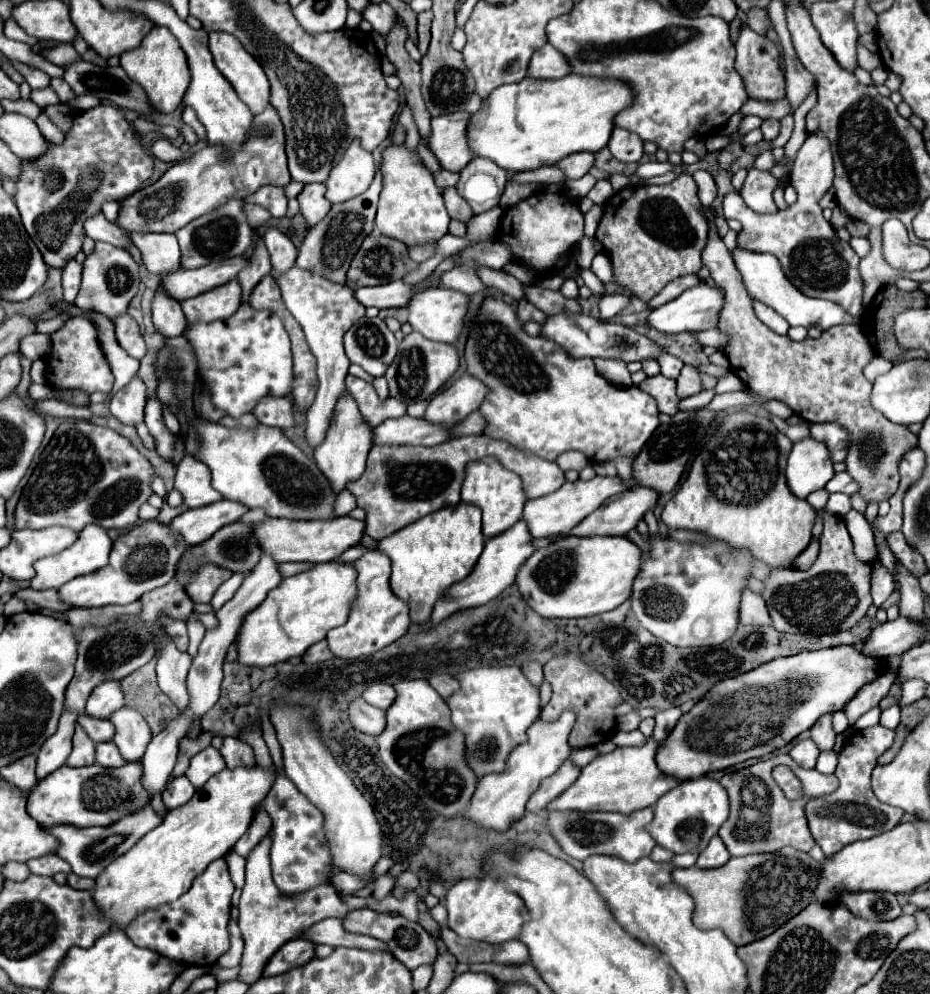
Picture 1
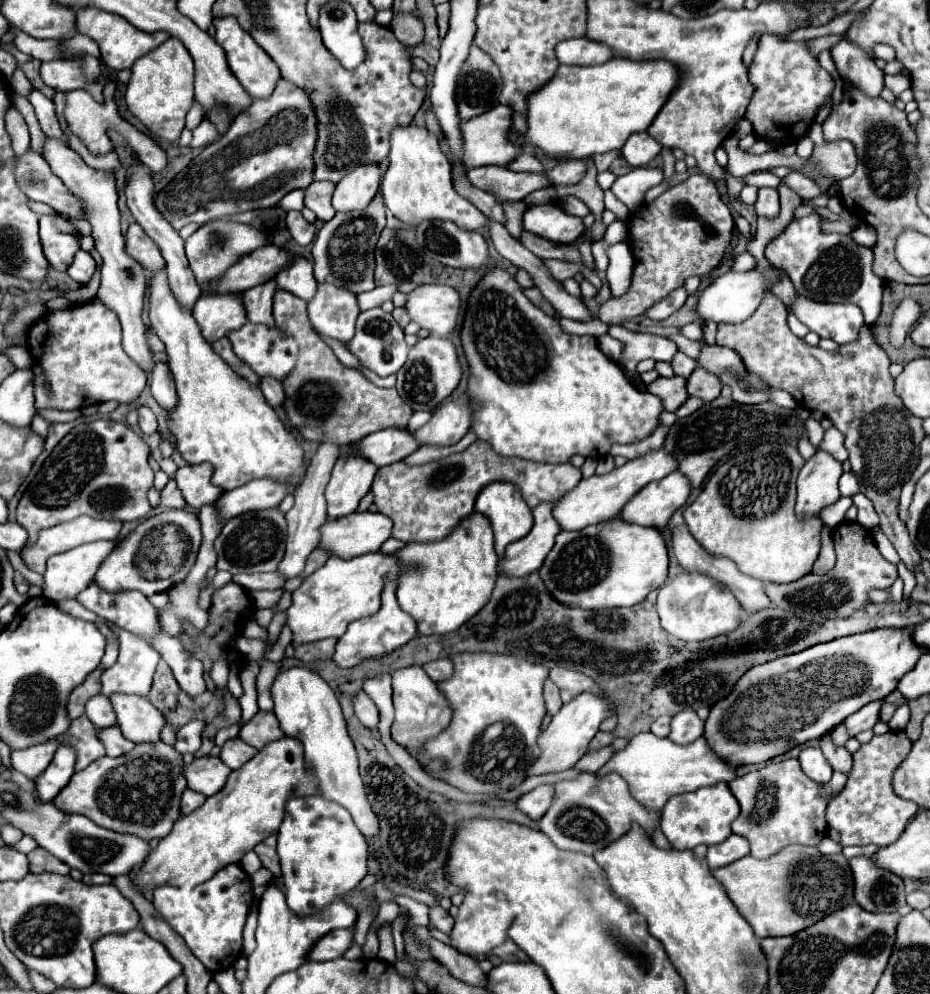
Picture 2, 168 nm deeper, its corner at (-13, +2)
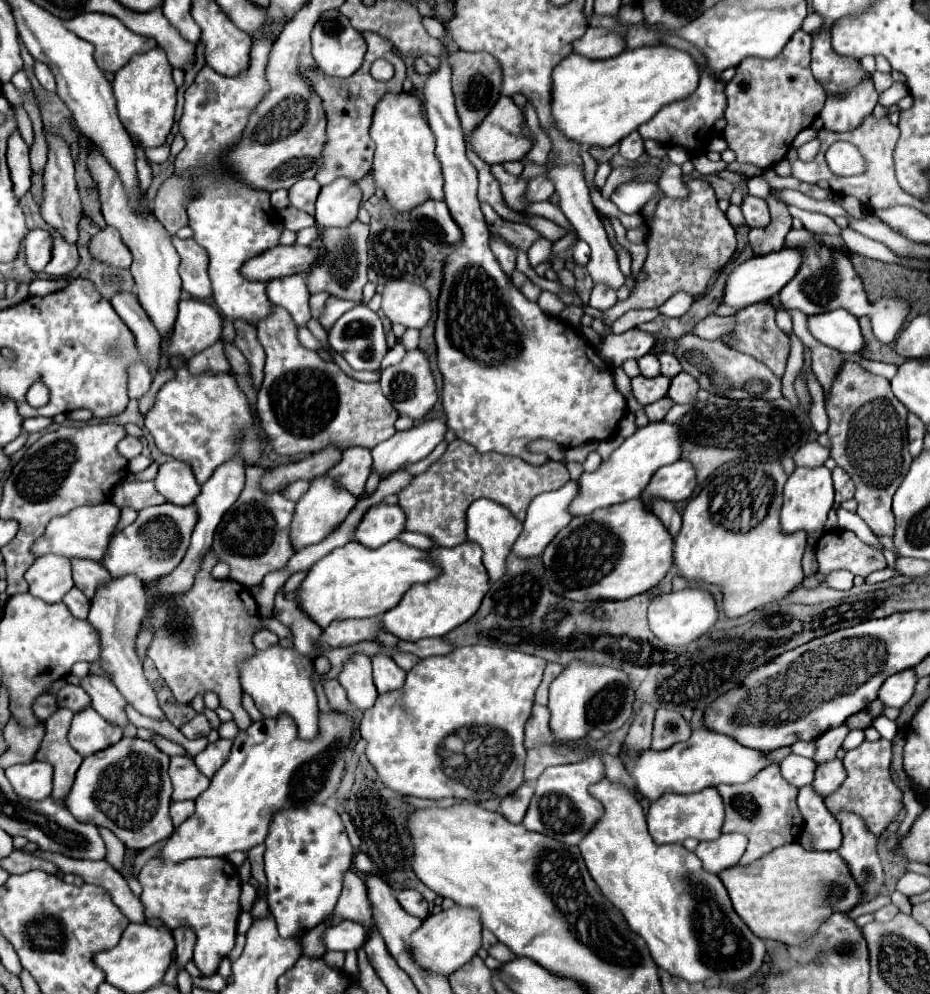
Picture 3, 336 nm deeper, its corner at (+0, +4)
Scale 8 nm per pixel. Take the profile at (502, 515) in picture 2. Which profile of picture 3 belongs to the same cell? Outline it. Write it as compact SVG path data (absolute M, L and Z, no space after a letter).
M476 499L468 509L466 521L468 521L468 539L478 543L484 551L482 561L490 575L490 581L500 579L504 575L504 561L510 553L510 547L514 545L514 541L522 531L522 523L516 521L516 517L512 517L512 513L504 509L504 505L496 505L496 501L488 501L488 499Z

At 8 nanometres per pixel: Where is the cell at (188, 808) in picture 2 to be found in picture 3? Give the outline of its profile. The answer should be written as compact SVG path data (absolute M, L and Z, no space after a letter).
M174 801L170 805L170 817L174 821L174 827L178 827L182 821L186 821L194 813L194 801Z

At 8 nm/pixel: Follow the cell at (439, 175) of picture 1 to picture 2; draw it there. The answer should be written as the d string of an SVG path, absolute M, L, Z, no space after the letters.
M485 165L485 167L469 169L467 179L475 187L497 195L497 199L503 203L521 201L531 191L551 185L551 181L545 177L545 173L541 173L541 175L513 173L507 167L497 167L497 165Z

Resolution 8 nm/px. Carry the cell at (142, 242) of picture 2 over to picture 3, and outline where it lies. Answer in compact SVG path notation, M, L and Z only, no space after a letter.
M106 227L102 229L92 241L90 241L90 253L102 261L108 263L112 267L120 267L126 269L132 263L132 253L130 249L124 245L120 233L116 233L116 229Z

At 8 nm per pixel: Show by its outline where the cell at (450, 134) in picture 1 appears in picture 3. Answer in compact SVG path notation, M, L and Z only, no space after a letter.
M500 97L496 105L490 109L490 113L484 117L484 121L468 135L470 147L476 155L480 155L488 165L496 163L508 163L508 161L520 161L532 147L530 139L526 139L520 133L520 123L524 121L522 111L514 105L510 97Z

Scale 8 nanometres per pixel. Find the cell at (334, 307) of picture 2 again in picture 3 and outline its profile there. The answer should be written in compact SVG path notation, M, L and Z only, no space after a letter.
M314 293L314 295L310 295L310 311L312 311L314 319L320 319L320 313L324 309L326 297L328 297L328 293Z

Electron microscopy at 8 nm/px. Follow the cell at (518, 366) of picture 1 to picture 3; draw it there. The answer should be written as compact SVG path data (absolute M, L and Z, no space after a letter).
M444 19L446 35L442 39L444 53L440 55L440 65L432 69L424 85L424 113L428 125L436 137L436 157L444 175L444 195L446 205L462 229L464 237L456 251L448 257L444 267L444 285L438 299L438 319L436 319L436 349L438 349L438 369L444 377L442 403L446 411L446 425L456 433L458 439L474 445L478 453L502 453L524 459L530 465L544 465L548 455L534 455L526 451L526 445L534 439L550 439L564 449L580 447L588 441L604 441L616 435L618 423L626 413L626 399L616 389L614 375L608 363L600 359L596 349L586 343L576 329L568 323L542 313L538 303L528 301L510 281L510 277L500 269L494 253L488 245L488 227L484 223L480 203L476 197L478 173L466 157L464 131L454 109L452 97L452 69L448 65L450 45L454 43L448 33L450 19Z

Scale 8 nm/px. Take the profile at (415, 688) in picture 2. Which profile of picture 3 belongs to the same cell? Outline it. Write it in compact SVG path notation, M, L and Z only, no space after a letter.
M376 655L372 659L372 665L374 665L374 685L380 695L386 691L398 691L404 687L406 671L400 669L392 659L384 655Z

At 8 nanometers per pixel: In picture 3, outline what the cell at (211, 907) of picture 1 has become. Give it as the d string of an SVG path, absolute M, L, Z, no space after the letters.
M198 857L182 863L168 863L150 859L138 873L142 885L140 901L146 907L146 917L162 919L172 931L178 927L190 927L196 933L194 963L202 975L214 975L220 961L234 947L236 923L240 915L240 875L224 857Z

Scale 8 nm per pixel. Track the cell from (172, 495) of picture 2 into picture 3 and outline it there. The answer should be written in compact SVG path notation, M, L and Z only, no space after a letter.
M122 481L120 485L116 485L114 493L110 495L110 501L114 501L114 505L118 505L120 509L130 507L130 509L140 511L148 505L166 503L166 497L156 491L154 481L142 481L142 483Z

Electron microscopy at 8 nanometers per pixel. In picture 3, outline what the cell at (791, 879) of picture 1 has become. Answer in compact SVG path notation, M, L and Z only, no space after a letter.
M800 843L776 847L752 865L720 871L734 911L760 939L798 945L814 935L822 921L836 911L850 911L860 903L860 889L836 851L806 851Z

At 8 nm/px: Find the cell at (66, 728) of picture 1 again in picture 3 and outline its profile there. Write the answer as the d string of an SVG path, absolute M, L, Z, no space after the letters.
M48 761L8 767L6 777L18 795L32 801L40 801L52 793L52 765L48 765Z

